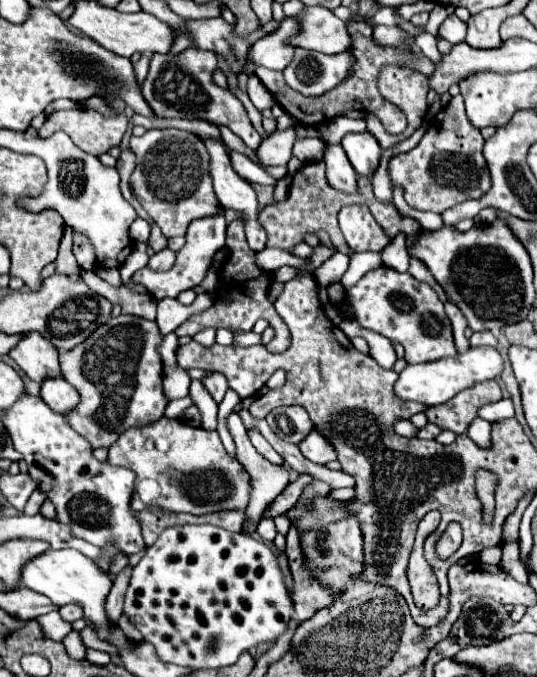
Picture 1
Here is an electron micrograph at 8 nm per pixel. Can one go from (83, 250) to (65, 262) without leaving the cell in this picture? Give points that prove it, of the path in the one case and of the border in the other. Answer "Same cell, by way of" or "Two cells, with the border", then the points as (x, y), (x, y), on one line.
Two cells, with the border (74, 231), (74, 246), (72, 246), (72, 252), (74, 252), (74, 256), (76, 256), (76, 260), (78, 261), (78, 264), (81, 266), (82, 269)

